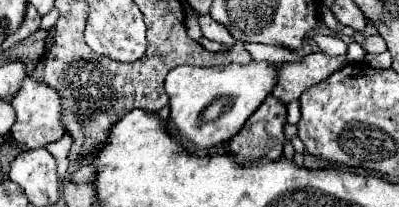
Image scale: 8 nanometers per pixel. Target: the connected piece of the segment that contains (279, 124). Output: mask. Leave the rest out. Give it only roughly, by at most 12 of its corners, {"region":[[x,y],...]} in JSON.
{"region":[[269,96],[229,140],[239,162],[283,156],[285,104]]}

